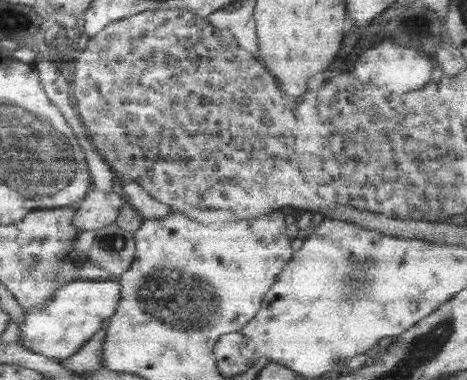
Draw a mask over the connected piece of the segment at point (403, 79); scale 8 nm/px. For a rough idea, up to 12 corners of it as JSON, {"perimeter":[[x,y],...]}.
{"perimeter":[[383,40],[354,67],[391,94],[431,81],[432,56]]}

